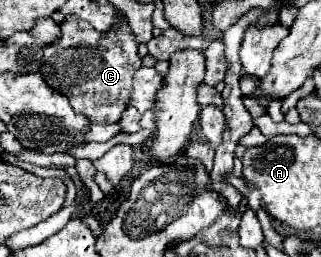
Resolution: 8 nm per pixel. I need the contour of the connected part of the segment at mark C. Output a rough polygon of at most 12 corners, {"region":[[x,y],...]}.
{"region":[[66,17],[40,75],[90,123],[118,123],[142,65],[130,25]]}

